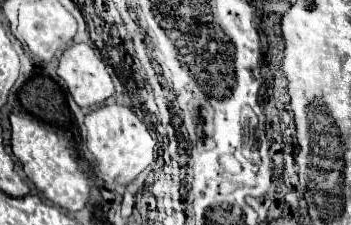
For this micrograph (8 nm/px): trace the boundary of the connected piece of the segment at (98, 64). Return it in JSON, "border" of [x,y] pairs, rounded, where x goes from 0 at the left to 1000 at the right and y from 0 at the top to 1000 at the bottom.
{"border":[[[205,196],[171,249],[165,338],[194,373],[194,409],[234,480],[279,471],[325,418],[296,267],[251,196]]]}

